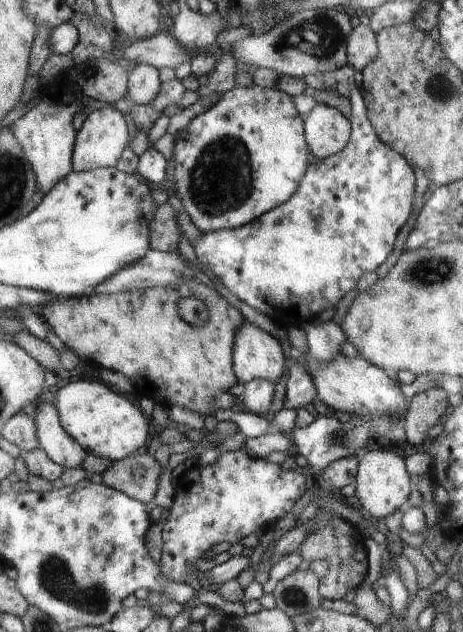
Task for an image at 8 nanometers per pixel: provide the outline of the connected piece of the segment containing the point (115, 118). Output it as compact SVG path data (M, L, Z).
M103 104L101 109L91 111L88 109L87 117L78 122L77 143L74 144L73 171L91 171L98 167L116 167L125 145L129 141L127 125L121 111L111 104Z

